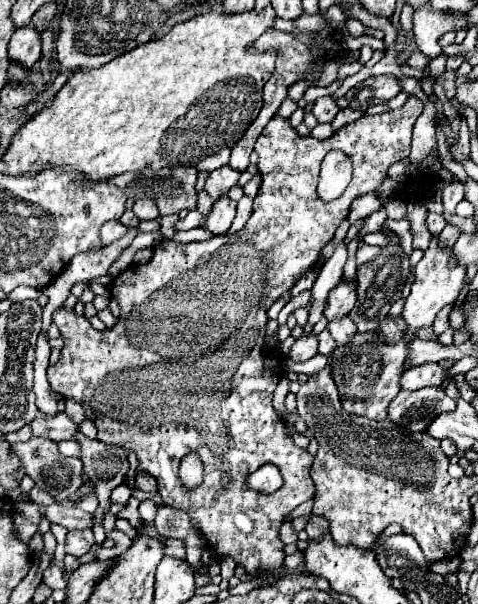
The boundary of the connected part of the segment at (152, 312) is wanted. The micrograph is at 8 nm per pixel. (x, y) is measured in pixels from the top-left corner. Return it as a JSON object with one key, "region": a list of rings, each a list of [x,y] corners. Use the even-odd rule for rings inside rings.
{"region":[[[410,96],[406,100],[406,104],[398,110],[390,110],[390,112],[384,112],[384,114],[376,114],[376,116],[362,116],[360,120],[356,122],[350,122],[346,124],[344,128],[336,130],[328,140],[316,140],[312,136],[306,136],[306,138],[300,138],[296,134],[296,130],[290,126],[288,118],[282,118],[282,116],[274,116],[266,128],[262,130],[262,134],[258,136],[256,144],[254,144],[254,152],[260,156],[258,158],[258,170],[260,170],[260,176],[262,176],[262,186],[260,186],[260,192],[258,196],[254,198],[254,208],[252,208],[252,216],[250,220],[246,222],[246,226],[234,234],[224,234],[224,236],[212,236],[208,240],[202,240],[202,242],[188,242],[188,244],[176,244],[172,240],[162,240],[154,246],[154,256],[148,264],[142,264],[142,266],[128,266],[120,276],[114,278],[114,284],[112,284],[112,296],[118,300],[120,304],[120,316],[116,320],[116,324],[108,330],[96,330],[92,328],[90,322],[84,318],[84,316],[76,316],[74,312],[68,312],[66,308],[60,308],[54,312],[54,324],[58,326],[60,334],[62,334],[62,340],[64,340],[64,348],[62,348],[62,354],[60,354],[60,360],[54,364],[54,366],[48,366],[48,380],[50,380],[50,386],[54,392],[58,392],[60,396],[64,398],[74,398],[78,402],[82,402],[84,410],[86,410],[86,418],[94,420],[96,422],[96,428],[98,428],[98,440],[106,442],[106,444],[116,444],[116,446],[122,446],[122,448],[130,448],[134,450],[134,454],[138,456],[138,468],[148,472],[150,476],[154,476],[158,480],[158,494],[162,496],[164,504],[168,506],[174,506],[174,508],[180,508],[184,510],[192,520],[196,520],[196,524],[200,526],[200,532],[202,536],[208,540],[210,548],[214,548],[212,552],[220,558],[232,558],[238,566],[242,566],[246,570],[248,576],[252,578],[258,578],[258,576],[266,576],[266,578],[272,578],[278,570],[284,568],[284,544],[280,540],[280,526],[284,522],[284,518],[302,502],[306,502],[308,498],[314,496],[314,484],[312,484],[312,478],[310,478],[310,466],[312,466],[312,460],[314,456],[308,452],[308,450],[298,448],[292,440],[292,436],[288,434],[286,426],[280,422],[280,416],[276,414],[276,410],[272,405],[272,398],[274,394],[274,388],[278,384],[278,380],[283,376],[283,369],[278,362],[279,359],[274,361],[274,358],[268,359],[268,354],[262,356],[262,346],[266,342],[266,324],[268,322],[268,308],[274,304],[276,298],[282,298],[306,272],[308,268],[312,268],[320,256],[320,250],[322,246],[334,236],[336,228],[340,226],[340,222],[348,216],[348,210],[352,206],[352,202],[362,196],[362,194],[376,194],[382,186],[382,182],[386,180],[388,176],[388,168],[394,164],[394,162],[400,162],[404,158],[408,158],[410,154],[410,142],[412,142],[412,128],[414,128],[414,122],[416,118],[422,114],[424,110],[424,104],[422,100],[418,100],[416,96]],[[330,150],[342,150],[346,152],[350,158],[352,158],[352,164],[354,164],[354,178],[352,182],[348,184],[348,188],[344,190],[344,194],[334,200],[334,202],[328,202],[324,204],[318,194],[316,194],[316,184],[318,184],[318,172],[320,172],[320,162],[322,158],[326,156],[326,152]],[[188,452],[198,452],[202,462],[204,462],[204,482],[194,488],[194,490],[186,490],[178,478],[178,464],[180,464],[180,458],[184,458],[184,454]],[[264,462],[272,462],[280,468],[282,472],[282,478],[284,478],[284,484],[280,490],[276,490],[274,494],[260,494],[260,492],[254,492],[250,488],[244,486],[244,478],[248,472],[254,472],[258,466],[262,466]],[[222,472],[230,472],[236,480],[232,482],[232,488],[230,490],[222,490],[220,486],[220,474]]]}

